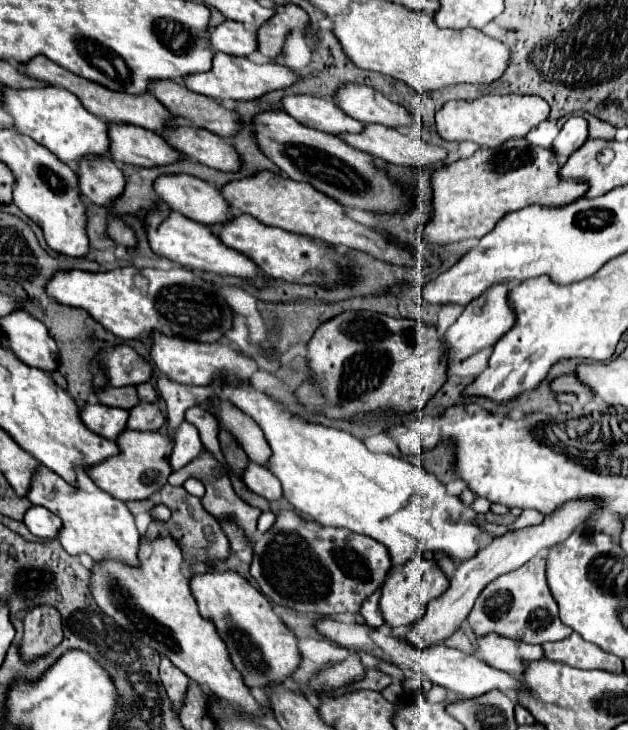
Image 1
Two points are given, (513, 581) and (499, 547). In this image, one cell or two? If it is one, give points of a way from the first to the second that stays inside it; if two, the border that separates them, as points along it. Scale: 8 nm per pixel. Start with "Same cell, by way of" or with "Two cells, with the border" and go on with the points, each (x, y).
Two cells, with the border (470, 615), (480, 592), (492, 580), (495, 580), (502, 574), (517, 570), (520, 566), (526, 564), (528, 560), (534, 558), (534, 556), (544, 554)

